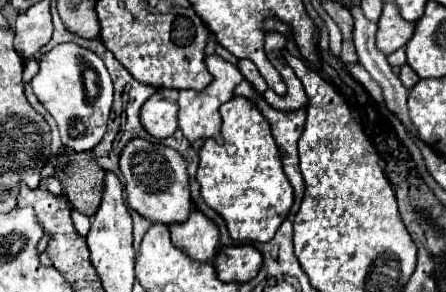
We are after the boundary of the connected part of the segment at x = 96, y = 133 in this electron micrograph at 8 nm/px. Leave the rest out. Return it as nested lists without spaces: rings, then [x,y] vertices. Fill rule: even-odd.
[[[77,43],[55,45],[51,51],[41,55],[39,73],[33,77],[31,87],[33,87],[33,93],[37,95],[37,99],[41,101],[41,105],[53,115],[53,119],[59,127],[63,145],[67,145],[75,151],[91,151],[103,139],[107,119],[109,119],[109,111],[111,111],[111,103],[113,103],[113,83],[111,83],[111,77],[107,73],[105,63],[99,59],[97,53],[85,49]],[[83,63],[91,65],[95,69],[95,73],[99,75],[99,79],[97,79],[99,95],[95,99],[91,99],[87,95],[85,85],[83,85]],[[77,119],[85,123],[83,135],[79,135],[73,129],[73,121],[77,121]]]

